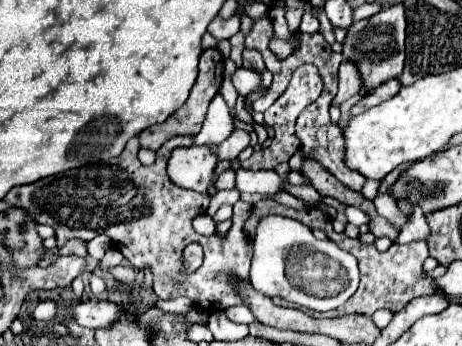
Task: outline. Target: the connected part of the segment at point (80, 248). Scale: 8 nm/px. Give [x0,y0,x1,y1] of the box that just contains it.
[58,238,85,257]

